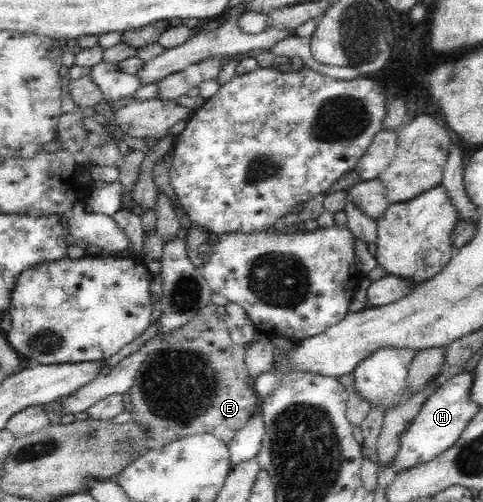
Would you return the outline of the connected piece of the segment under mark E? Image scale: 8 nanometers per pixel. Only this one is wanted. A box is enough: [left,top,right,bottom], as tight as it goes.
[128,302,262,445]

